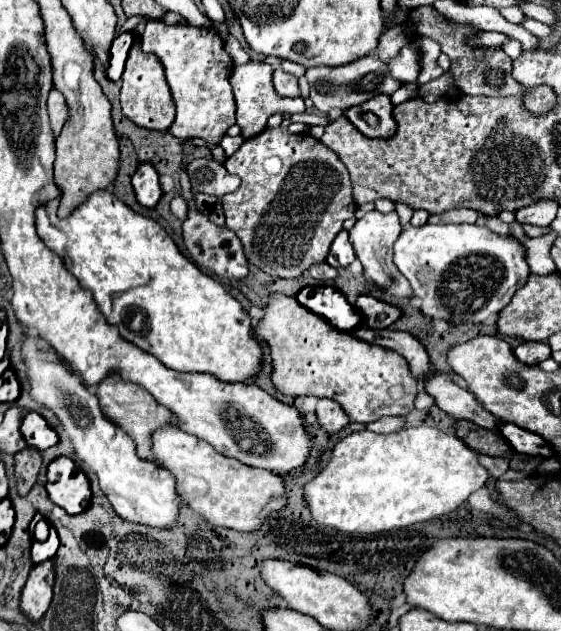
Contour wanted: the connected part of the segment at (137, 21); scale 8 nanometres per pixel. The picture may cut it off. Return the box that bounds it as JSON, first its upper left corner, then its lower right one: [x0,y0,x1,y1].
[120,16,148,35]

